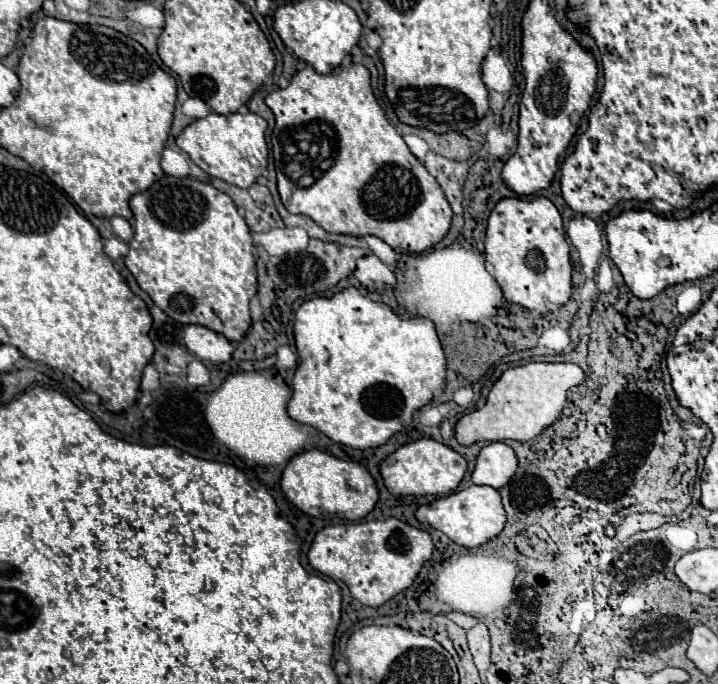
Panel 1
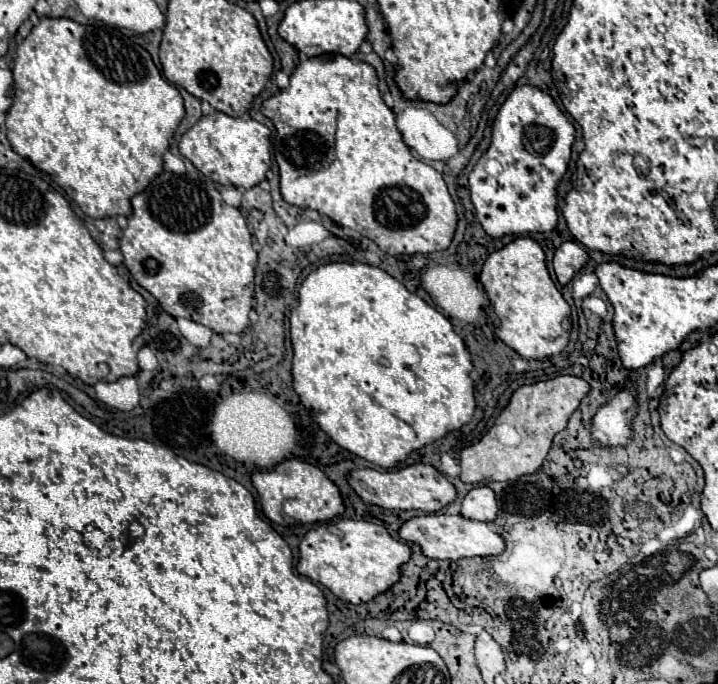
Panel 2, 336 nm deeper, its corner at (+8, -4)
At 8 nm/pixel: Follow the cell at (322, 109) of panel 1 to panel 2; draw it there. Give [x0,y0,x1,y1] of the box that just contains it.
[260,56,458,254]

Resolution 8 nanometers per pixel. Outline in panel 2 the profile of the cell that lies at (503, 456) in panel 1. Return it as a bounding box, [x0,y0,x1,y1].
[462,484,498,522]

